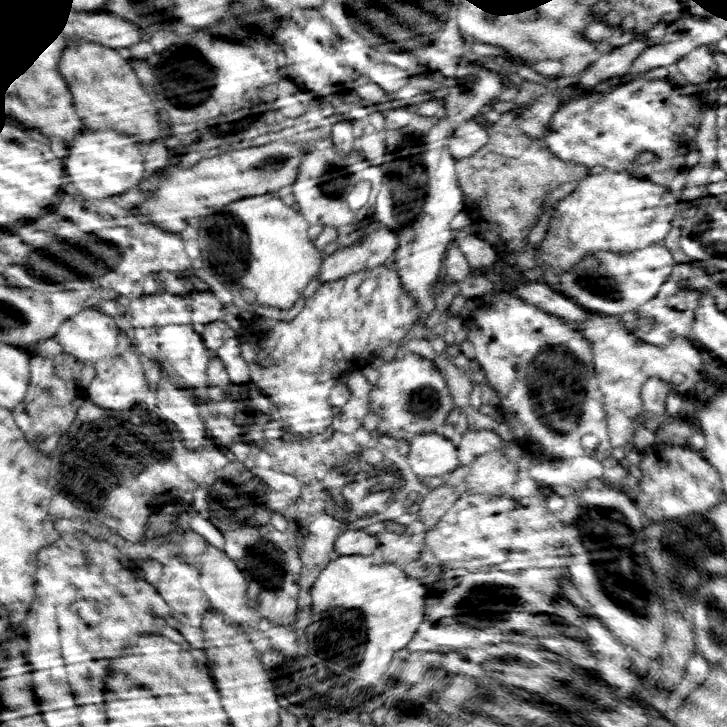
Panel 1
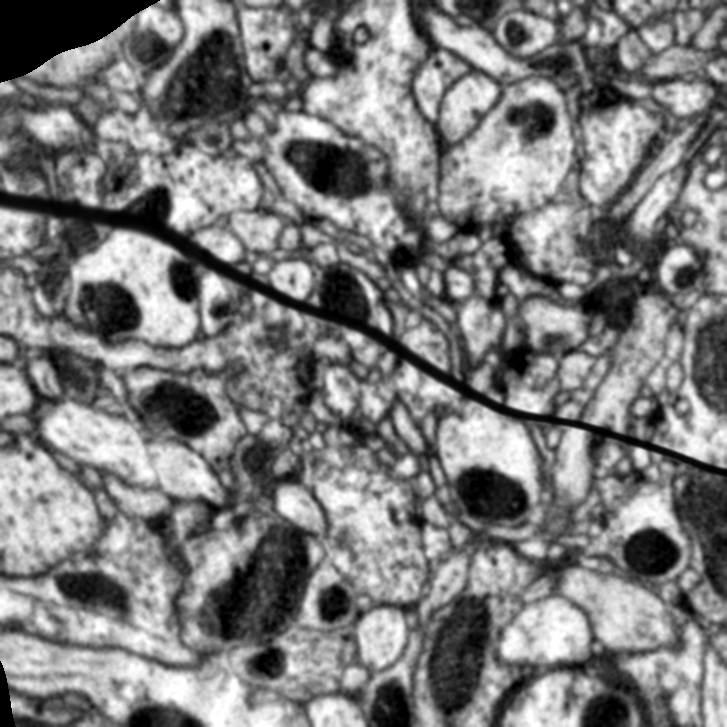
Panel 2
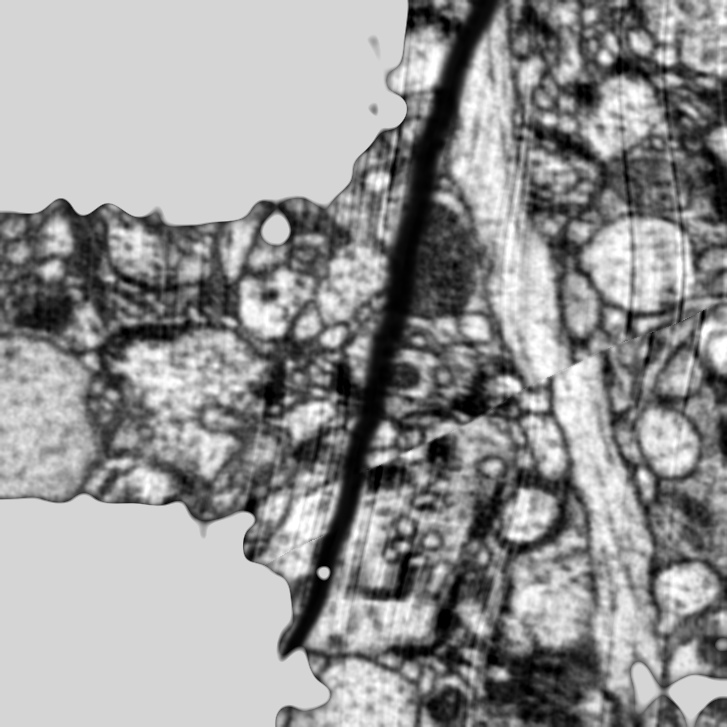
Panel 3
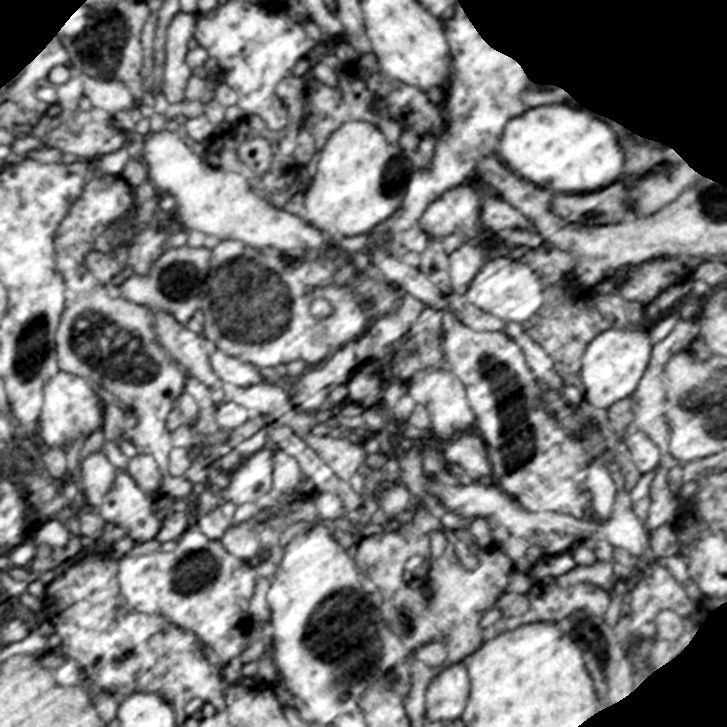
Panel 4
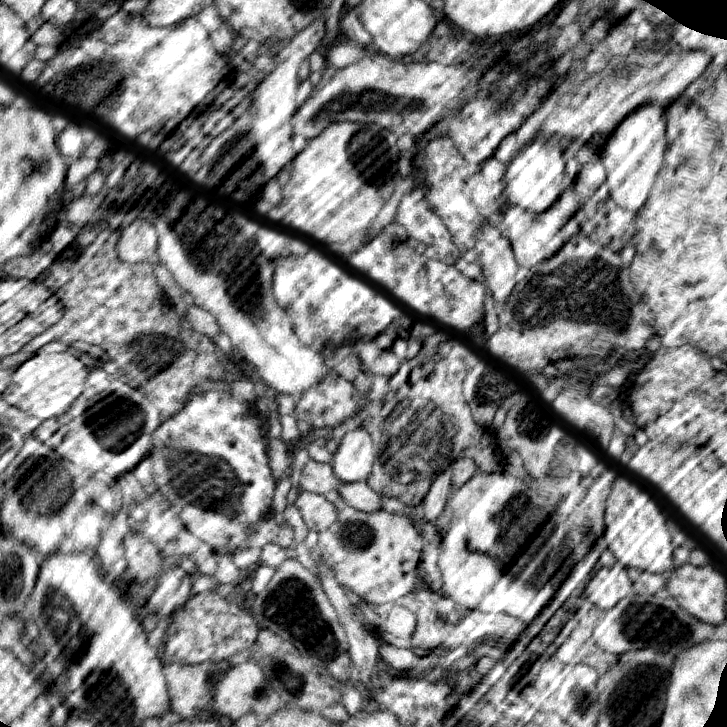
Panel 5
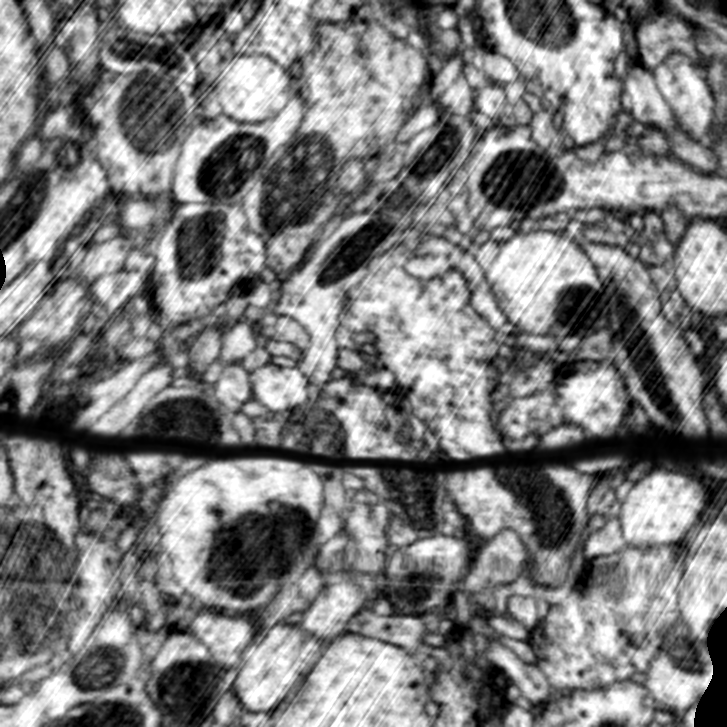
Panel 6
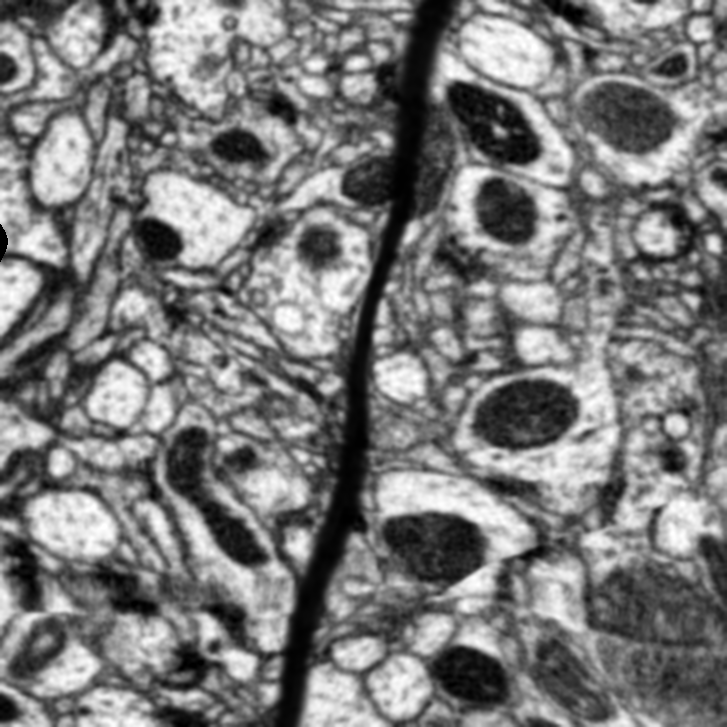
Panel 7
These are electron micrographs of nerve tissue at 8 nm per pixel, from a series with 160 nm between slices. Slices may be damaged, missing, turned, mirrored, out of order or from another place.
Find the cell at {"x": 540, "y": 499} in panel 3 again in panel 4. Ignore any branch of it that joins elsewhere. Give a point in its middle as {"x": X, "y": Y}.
{"x": 470, "y": 451}

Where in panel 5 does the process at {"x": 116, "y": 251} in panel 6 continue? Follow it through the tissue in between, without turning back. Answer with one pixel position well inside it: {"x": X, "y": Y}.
{"x": 173, "y": 591}

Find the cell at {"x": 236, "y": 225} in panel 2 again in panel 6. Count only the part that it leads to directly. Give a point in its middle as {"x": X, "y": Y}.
{"x": 205, "y": 348}

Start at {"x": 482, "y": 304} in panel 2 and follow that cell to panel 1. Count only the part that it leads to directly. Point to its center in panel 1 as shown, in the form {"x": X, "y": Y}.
{"x": 377, "y": 247}

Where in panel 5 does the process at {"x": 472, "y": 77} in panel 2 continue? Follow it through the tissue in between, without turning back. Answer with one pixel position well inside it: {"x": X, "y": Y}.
{"x": 105, "y": 430}

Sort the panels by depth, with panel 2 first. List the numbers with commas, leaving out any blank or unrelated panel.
2, 1, 5, 6, 7, 4, 3

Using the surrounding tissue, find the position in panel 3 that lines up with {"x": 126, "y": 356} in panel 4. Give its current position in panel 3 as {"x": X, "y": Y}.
{"x": 366, "y": 245}

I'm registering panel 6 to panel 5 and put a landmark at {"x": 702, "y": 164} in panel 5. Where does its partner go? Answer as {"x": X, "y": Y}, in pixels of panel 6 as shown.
{"x": 681, "y": 593}

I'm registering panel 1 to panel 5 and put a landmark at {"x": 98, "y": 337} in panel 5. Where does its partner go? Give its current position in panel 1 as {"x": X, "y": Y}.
{"x": 548, "y": 185}

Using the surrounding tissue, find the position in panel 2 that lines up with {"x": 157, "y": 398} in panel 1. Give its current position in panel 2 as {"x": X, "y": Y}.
{"x": 338, "y": 550}

